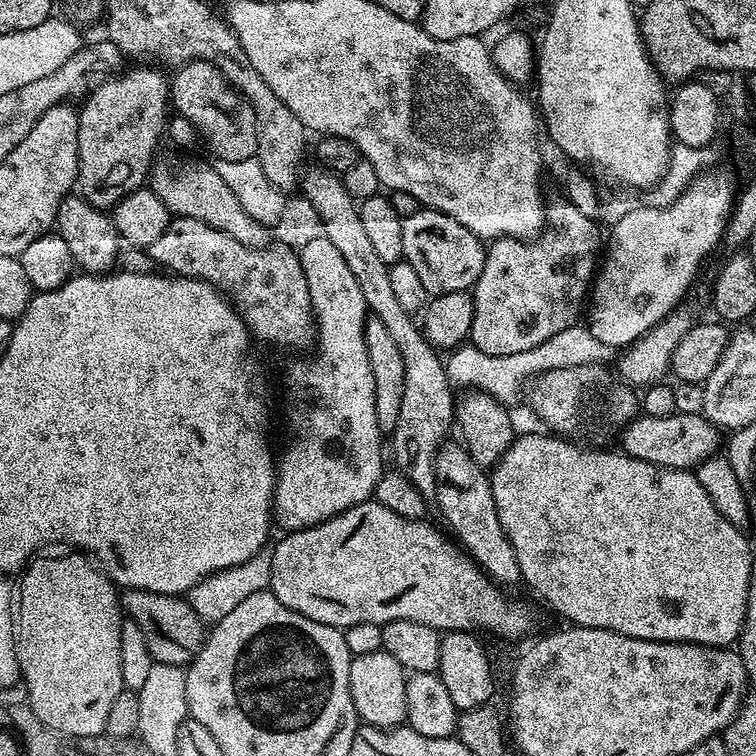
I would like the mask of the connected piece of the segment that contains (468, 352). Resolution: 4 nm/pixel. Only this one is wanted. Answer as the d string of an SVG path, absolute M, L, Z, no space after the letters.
M573 326L566 330L558 330L558 334L546 338L546 342L542 342L537 348L518 354L491 356L471 346L460 346L447 357L446 367L448 378L453 385L460 387L461 384L461 389L485 392L493 396L495 400L512 402L512 399L519 394L520 387L522 387L522 392L526 381L541 372L562 369L566 366L604 364L609 362L608 360L615 361L617 356L617 349L606 346L606 342L598 342L598 338L594 338L594 334L588 327Z

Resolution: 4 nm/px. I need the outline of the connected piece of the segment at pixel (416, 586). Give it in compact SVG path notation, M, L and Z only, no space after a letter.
M373 498L312 528L289 531L285 535L288 537L278 541L276 549L270 552L270 590L282 606L314 622L341 630L358 626L358 622L382 625L395 620L409 620L422 622L422 626L439 628L441 633L489 632L492 636L505 636L508 640L526 635L532 628L531 606L520 600L507 600L500 593L503 591L481 572L480 565L467 551L461 550L447 535L444 537L434 525L428 523L427 519L402 518L402 514L386 510L386 506Z

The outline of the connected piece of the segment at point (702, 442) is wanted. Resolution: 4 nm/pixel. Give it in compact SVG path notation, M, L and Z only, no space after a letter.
M674 413L666 418L654 418L641 415L632 421L622 433L623 451L627 455L638 458L642 462L658 464L662 468L695 469L697 464L717 455L721 433L716 425L710 423L702 414Z

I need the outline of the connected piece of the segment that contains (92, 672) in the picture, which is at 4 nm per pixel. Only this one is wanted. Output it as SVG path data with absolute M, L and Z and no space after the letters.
M48 554L37 555L18 580L18 659L22 685L28 691L26 703L51 732L62 736L98 736L106 726L114 698L125 691L118 588L87 555L44 555Z

